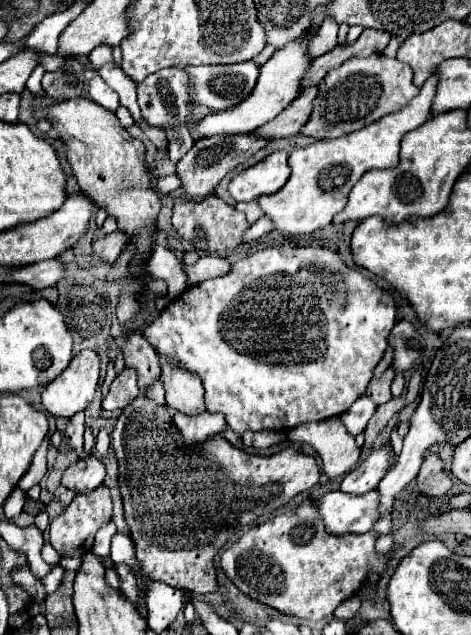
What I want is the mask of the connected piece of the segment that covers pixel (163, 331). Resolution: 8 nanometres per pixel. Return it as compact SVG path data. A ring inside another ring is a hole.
M271 247L257 251L245 259L239 259L231 263L229 273L201 281L193 287L187 287L179 297L175 297L153 323L143 331L143 337L153 345L153 349L161 355L167 355L177 361L177 365L197 377L201 377L205 387L205 407L209 413L223 413L227 419L227 425L237 433L243 435L247 429L251 431L289 431L297 425L303 425L307 421L323 421L331 415L345 413L355 399L365 395L365 389L371 381L371 373L379 359L383 357L387 349L387 335L395 325L395 305L393 299L377 287L371 279L361 275L355 267L347 267L339 255L327 247Z

